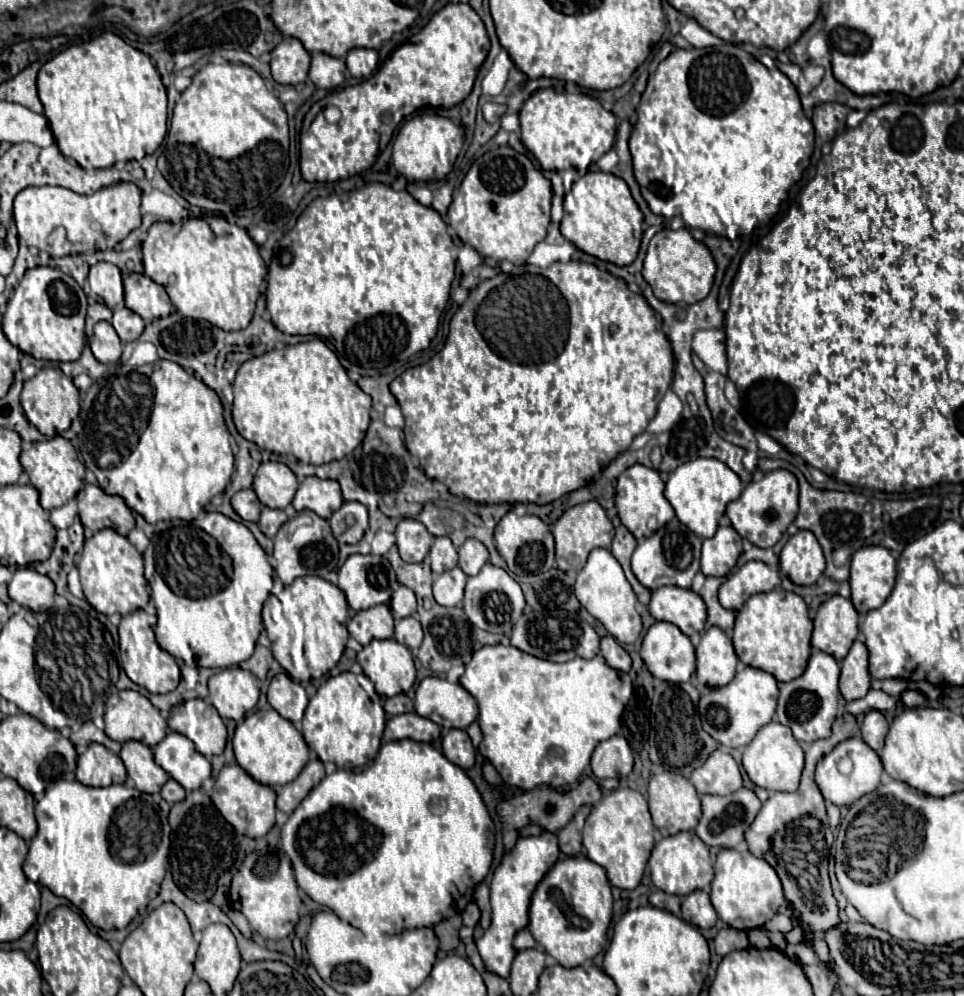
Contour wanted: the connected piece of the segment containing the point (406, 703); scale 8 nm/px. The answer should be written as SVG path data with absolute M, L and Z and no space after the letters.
M404 693L402 695L394 695L394 697L388 697L384 701L384 711L392 717L392 715L400 715L400 713L410 713L414 711L414 703L410 697L406 697Z

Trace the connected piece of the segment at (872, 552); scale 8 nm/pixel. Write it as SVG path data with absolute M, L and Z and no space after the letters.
M868 545L852 555L850 585L852 603L858 613L880 607L894 589L896 559L886 547Z

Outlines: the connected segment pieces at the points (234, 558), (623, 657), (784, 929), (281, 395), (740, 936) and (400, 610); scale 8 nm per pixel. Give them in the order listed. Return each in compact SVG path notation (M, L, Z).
M208 513L190 523L180 523L178 529L172 531L182 539L182 563L186 571L186 583L178 591L174 591L162 575L158 575L156 565L146 565L146 579L152 587L152 599L158 613L156 625L156 641L162 649L166 649L172 657L182 659L190 667L232 667L240 661L250 659L254 653L256 639L262 631L262 605L272 589L272 567L264 549L258 545L254 535L244 523L232 521L222 513Z
M606 635L606 637L600 639L600 653L606 659L606 663L610 663L610 667L614 667L618 671L624 671L624 673L630 671L630 665L632 665L630 655L616 643L614 637Z
M780 911L770 923L764 925L766 931L780 931L780 933L790 933L794 927L792 927L792 921L790 917L786 915L786 911Z
M320 339L288 345L284 349L274 349L260 357L248 359L238 369L232 387L234 393L232 417L238 433L246 441L256 443L260 449L278 455L292 453L296 459L304 463L322 465L346 457L362 443L366 429L370 425L372 409L370 395L366 395L354 381L350 381L334 351L330 351Z
M726 927L726 929L722 929L722 931L716 935L714 947L716 947L716 953L724 957L724 955L728 955L730 951L746 949L746 947L748 947L748 937L746 937L744 931Z
M400 585L398 591L394 591L392 595L392 601L390 601L390 611L394 615L394 619L404 619L404 617L410 617L416 613L416 597L414 597L414 591Z

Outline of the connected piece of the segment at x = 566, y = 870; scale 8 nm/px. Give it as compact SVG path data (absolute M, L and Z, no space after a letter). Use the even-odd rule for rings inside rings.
M567 856L554 863L554 867L542 877L538 887L534 889L528 909L528 931L532 933L536 943L540 943L544 951L552 955L562 967L578 967L584 961L592 959L606 943L606 931L611 923L612 909L613 896L610 883L606 879L606 871L584 856Z

